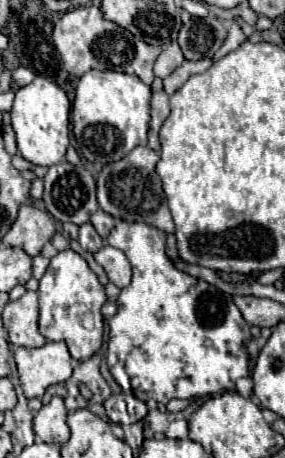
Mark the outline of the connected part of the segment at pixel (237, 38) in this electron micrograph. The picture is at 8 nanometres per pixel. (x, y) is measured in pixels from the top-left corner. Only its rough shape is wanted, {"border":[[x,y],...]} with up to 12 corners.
{"border":[[233,23],[223,45],[213,55],[217,61],[238,48],[247,36]]}

